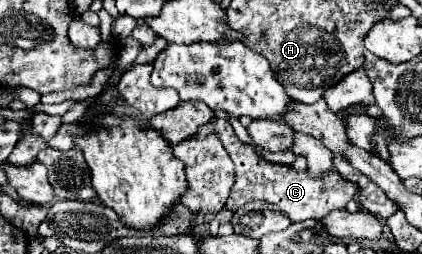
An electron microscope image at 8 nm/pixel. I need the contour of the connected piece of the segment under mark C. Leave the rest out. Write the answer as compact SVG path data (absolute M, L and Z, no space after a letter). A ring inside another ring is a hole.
M213 118L213 130L217 130L217 136L221 138L225 150L229 152L231 160L235 162L235 186L231 188L227 208L235 212L243 204L251 200L265 200L275 206L279 206L285 214L289 214L291 222L303 222L307 218L321 220L325 214L333 210L343 210L349 200L355 198L357 186L353 182L341 178L337 172L323 174L321 178L311 178L307 172L295 172L291 166L283 164L271 164L265 158L261 158L253 146L241 144L235 136L231 124L221 118Z

